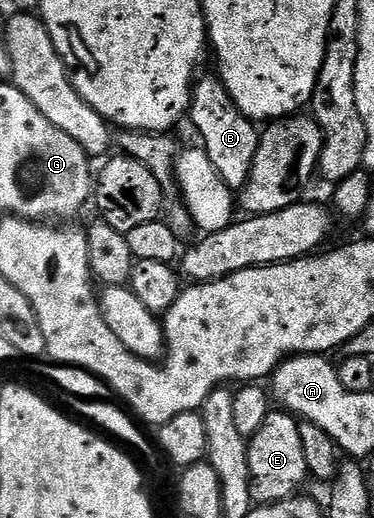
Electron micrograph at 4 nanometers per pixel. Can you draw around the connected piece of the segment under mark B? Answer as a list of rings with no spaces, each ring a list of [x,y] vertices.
[[[218,76],[202,77],[194,82],[191,90],[189,121],[199,128],[199,137],[203,140],[201,148],[214,163],[224,183],[232,191],[242,190],[247,184],[253,159],[257,155],[260,130],[256,122],[250,121],[237,107],[237,103],[233,103],[229,91]]]

